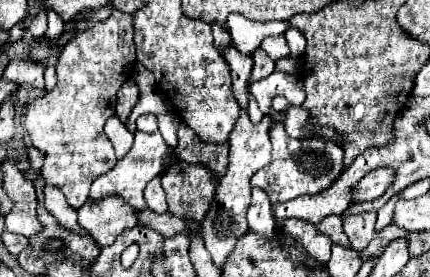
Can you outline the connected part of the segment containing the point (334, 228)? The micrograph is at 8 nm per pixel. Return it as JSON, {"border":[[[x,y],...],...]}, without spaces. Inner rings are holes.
{"border":[[[327,216],[323,222],[317,224],[317,228],[319,228],[323,234],[327,234],[335,244],[349,248],[349,240],[345,238],[345,232],[343,232],[343,228],[341,228],[341,218],[339,218],[339,216]]]}

